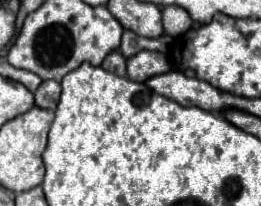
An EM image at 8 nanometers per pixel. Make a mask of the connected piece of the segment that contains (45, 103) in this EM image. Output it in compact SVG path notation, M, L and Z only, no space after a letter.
M42 81L42 85L34 93L36 105L42 109L56 109L58 99L60 99L60 83L56 81Z

